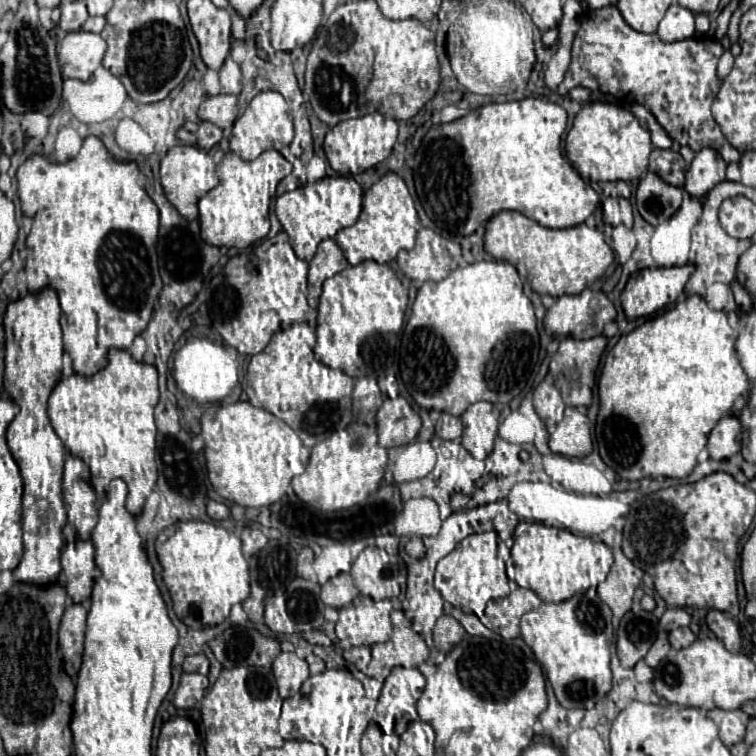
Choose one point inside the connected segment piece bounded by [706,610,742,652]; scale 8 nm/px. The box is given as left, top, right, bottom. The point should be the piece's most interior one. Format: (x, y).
(724, 628)

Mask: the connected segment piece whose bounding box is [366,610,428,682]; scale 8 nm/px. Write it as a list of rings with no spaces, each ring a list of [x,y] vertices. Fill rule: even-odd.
[[[402,610],[392,612],[392,638],[384,644],[372,646],[372,660],[366,670],[368,676],[384,682],[394,666],[416,668],[428,660],[428,646],[418,632],[412,630],[412,622]]]

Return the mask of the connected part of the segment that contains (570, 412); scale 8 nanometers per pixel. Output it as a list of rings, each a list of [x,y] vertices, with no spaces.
[[[566,408],[564,420],[550,436],[550,450],[554,454],[584,458],[592,452],[592,436],[588,428],[588,416],[578,408]]]

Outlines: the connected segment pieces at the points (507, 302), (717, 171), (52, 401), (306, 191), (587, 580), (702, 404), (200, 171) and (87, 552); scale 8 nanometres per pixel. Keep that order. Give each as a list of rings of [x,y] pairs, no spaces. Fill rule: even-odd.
[[[498,260],[474,262],[456,268],[440,282],[424,282],[400,342],[400,374],[414,402],[452,416],[462,416],[470,404],[480,400],[508,404],[526,386],[540,350],[534,306],[522,292],[522,280],[510,262]]]
[[[704,148],[696,154],[686,172],[684,190],[698,202],[704,202],[706,194],[722,180],[726,180],[726,164],[722,156],[714,148]]]
[[[110,348],[108,364],[92,374],[72,374],[62,376],[54,386],[48,398],[48,416],[52,420],[54,432],[64,442],[66,450],[78,458],[82,458],[92,472],[92,486],[102,496],[112,478],[122,478],[128,484],[128,500],[126,508],[132,514],[140,514],[146,498],[156,486],[156,424],[154,424],[154,408],[158,404],[158,372],[152,364],[138,362],[132,358],[128,350]]]
[[[326,176],[316,182],[306,182],[298,190],[286,192],[276,200],[276,216],[290,238],[298,258],[310,262],[322,240],[334,238],[338,230],[352,226],[362,210],[362,188],[350,176]]]
[[[520,522],[516,526],[510,553],[511,557],[505,564],[508,578],[516,580],[518,586],[536,592],[544,602],[564,602],[574,594],[596,588],[606,580],[614,564],[612,550],[602,540],[586,538],[540,522]]]
[[[688,296],[660,316],[644,322],[630,334],[620,336],[618,344],[608,352],[598,380],[600,412],[596,418],[596,442],[600,458],[622,478],[686,478],[698,454],[706,448],[708,434],[716,422],[726,416],[738,396],[748,392],[748,376],[744,374],[736,350],[736,334],[724,312],[708,308],[702,296]]]
[[[178,144],[168,150],[168,154],[160,162],[160,178],[162,178],[164,192],[168,192],[168,202],[186,220],[198,218],[198,200],[218,184],[212,156],[198,146],[186,146],[186,144]]]
[[[90,540],[68,542],[62,548],[62,574],[64,588],[74,602],[84,602],[90,598],[94,578],[98,578],[98,568],[94,564],[94,546]]]

